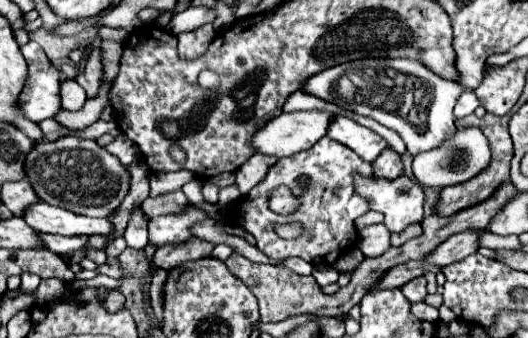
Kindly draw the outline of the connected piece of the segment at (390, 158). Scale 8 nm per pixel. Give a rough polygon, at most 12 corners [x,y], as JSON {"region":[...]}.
{"region":[[391,148],[373,162],[375,176],[395,180],[405,174]]}

